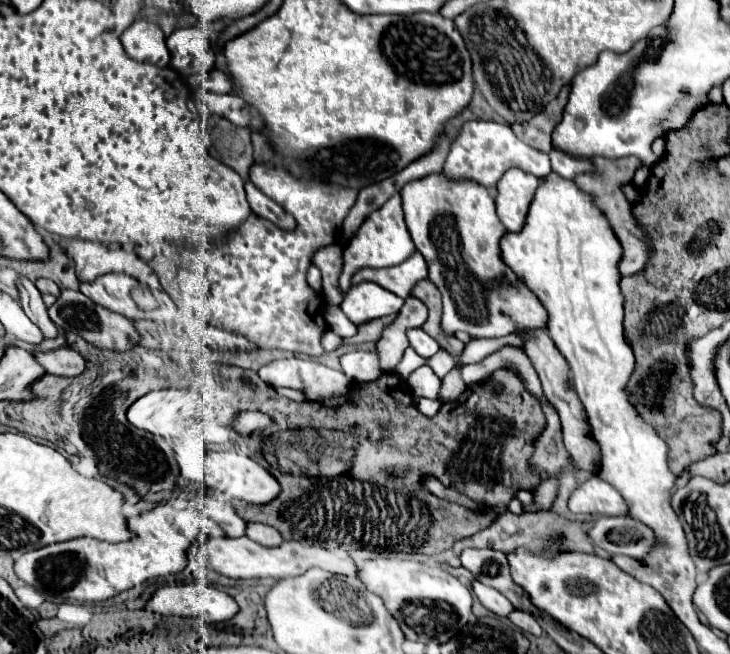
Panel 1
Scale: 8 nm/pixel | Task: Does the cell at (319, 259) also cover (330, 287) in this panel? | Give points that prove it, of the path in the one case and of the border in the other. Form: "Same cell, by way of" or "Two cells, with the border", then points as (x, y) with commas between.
Same cell, by way of (333, 277)

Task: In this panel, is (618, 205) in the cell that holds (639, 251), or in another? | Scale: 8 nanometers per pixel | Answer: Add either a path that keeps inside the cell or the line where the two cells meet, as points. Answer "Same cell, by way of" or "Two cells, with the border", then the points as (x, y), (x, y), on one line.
Same cell, by way of (621, 230)

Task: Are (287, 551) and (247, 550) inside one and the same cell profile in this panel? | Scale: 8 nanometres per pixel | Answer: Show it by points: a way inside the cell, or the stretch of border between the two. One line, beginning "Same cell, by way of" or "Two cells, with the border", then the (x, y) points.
Same cell, by way of (263, 558)

